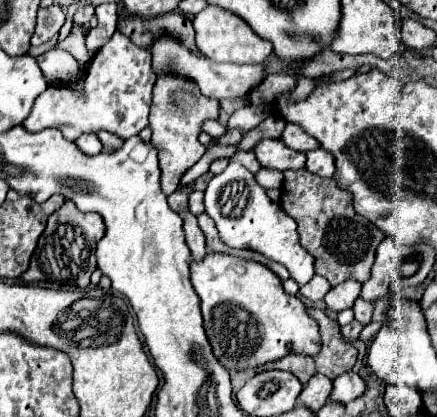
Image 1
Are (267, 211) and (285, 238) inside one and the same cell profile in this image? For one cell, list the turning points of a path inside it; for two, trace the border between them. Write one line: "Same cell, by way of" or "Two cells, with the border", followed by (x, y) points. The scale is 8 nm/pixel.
Same cell, by way of (281, 236)

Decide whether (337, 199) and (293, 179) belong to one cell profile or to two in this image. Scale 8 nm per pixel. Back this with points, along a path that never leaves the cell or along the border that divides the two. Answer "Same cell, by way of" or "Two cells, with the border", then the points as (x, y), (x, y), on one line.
Same cell, by way of (335, 192), (299, 201)

